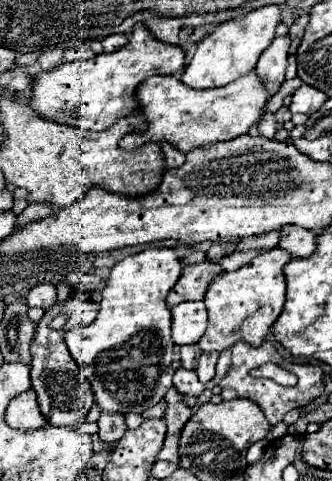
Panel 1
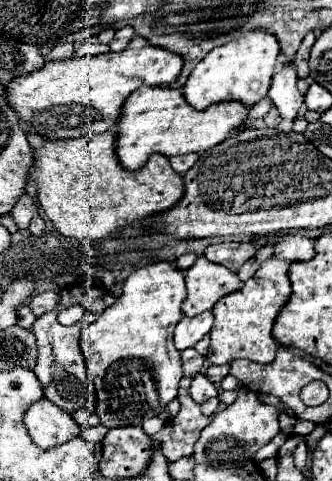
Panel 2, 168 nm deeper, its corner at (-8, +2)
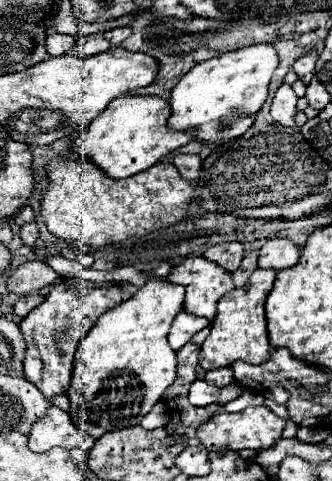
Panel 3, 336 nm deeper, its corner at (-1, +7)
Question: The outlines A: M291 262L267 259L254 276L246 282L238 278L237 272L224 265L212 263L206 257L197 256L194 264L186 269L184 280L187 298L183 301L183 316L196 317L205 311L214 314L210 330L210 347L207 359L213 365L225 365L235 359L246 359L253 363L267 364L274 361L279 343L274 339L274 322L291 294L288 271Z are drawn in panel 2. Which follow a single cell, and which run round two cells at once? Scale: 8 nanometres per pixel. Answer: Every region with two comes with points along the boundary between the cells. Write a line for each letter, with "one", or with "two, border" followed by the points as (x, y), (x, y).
A: two, border (243, 282), (237, 290), (223, 296), (211, 310)

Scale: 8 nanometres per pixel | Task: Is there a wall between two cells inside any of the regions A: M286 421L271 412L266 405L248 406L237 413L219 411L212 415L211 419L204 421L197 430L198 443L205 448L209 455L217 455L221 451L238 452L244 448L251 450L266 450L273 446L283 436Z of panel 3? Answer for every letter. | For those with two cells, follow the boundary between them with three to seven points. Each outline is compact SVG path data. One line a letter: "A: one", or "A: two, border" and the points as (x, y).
A: one

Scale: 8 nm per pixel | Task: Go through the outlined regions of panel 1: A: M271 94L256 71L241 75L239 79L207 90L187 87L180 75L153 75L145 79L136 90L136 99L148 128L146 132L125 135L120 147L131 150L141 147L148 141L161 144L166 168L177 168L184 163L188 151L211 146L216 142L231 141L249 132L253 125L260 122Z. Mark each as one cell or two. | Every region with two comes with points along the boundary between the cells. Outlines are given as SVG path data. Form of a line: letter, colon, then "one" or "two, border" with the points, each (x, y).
A: two, border (160, 143), (162, 141), (171, 142), (184, 154)

